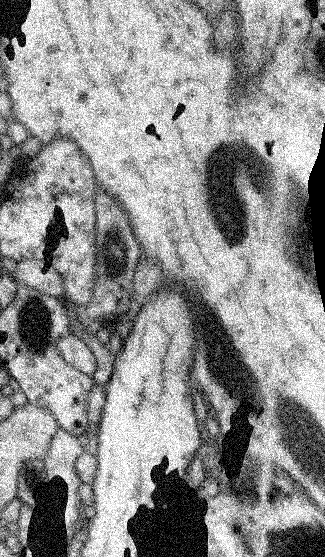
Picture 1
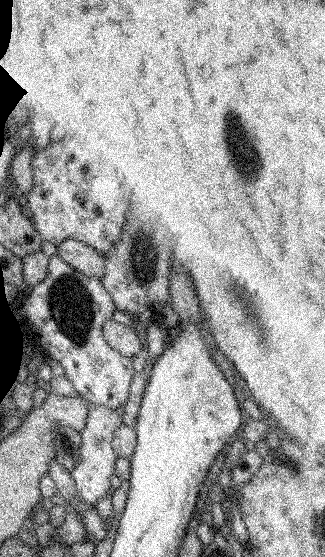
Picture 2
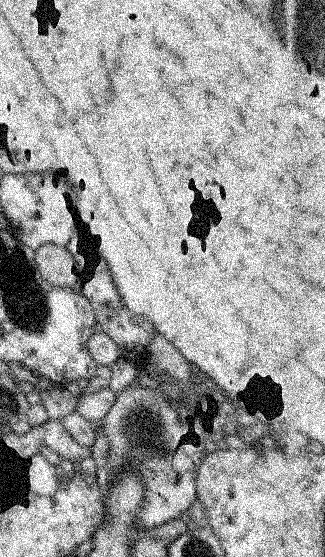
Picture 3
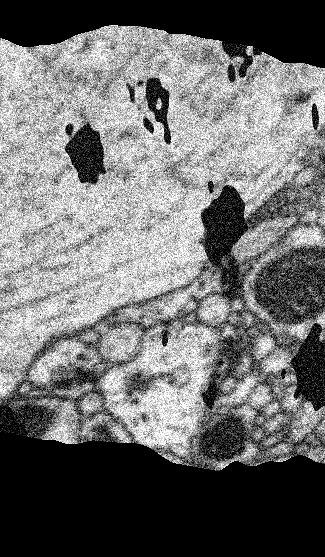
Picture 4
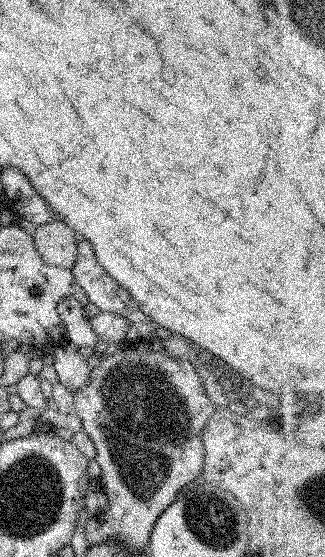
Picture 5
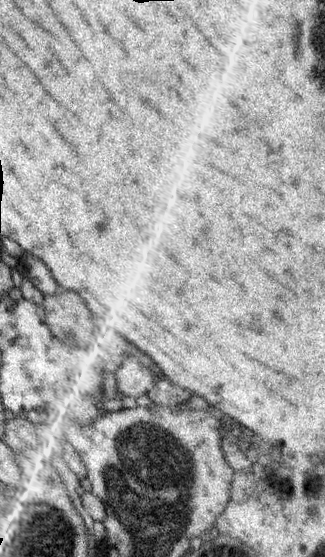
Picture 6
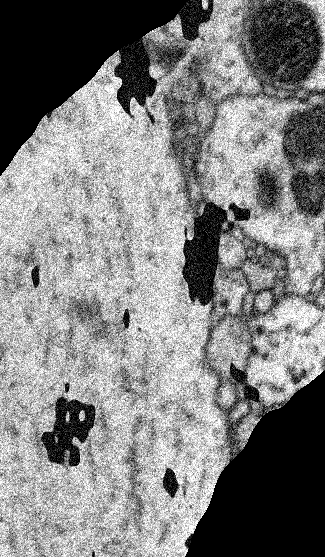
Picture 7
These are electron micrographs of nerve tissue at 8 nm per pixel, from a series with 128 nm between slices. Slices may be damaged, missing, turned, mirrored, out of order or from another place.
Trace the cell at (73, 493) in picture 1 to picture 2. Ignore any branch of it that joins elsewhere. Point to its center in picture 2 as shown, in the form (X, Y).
(93, 476)

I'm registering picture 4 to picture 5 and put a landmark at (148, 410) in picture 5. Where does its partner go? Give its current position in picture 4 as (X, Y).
(303, 281)

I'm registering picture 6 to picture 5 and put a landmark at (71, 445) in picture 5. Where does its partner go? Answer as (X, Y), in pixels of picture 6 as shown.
(80, 503)

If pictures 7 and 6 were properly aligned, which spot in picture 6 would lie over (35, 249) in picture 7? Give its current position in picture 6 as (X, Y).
(288, 252)

